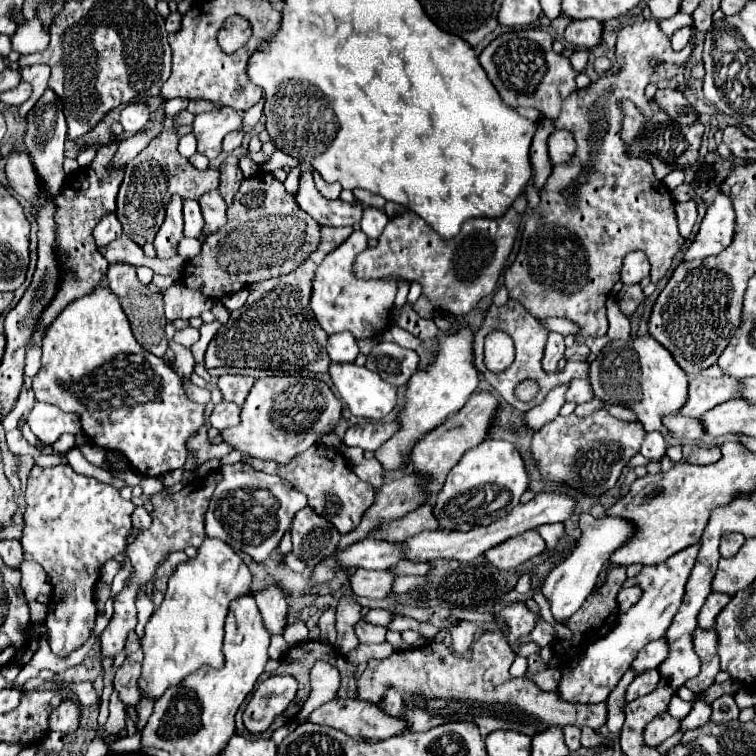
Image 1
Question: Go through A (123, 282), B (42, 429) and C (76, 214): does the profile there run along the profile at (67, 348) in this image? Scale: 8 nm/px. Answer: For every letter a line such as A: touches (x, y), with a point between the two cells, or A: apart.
A: touches (129, 323)
B: touches (64, 411)
C: touches (65, 308)

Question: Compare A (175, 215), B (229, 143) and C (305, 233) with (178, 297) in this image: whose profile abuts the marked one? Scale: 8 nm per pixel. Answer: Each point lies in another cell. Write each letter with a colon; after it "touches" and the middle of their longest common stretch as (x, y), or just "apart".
A: apart
B: apart
C: touches (199, 291)

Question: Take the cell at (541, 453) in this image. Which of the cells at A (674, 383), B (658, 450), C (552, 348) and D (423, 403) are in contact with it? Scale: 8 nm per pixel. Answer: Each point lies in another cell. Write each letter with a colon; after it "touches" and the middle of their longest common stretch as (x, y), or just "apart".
A: touches (642, 425)
B: touches (643, 442)
C: apart
D: apart

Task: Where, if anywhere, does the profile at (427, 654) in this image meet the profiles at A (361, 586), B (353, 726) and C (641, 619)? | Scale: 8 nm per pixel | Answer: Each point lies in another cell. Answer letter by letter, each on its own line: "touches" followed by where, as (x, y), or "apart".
A: apart
B: touches (385, 711)
C: touches (578, 701)

